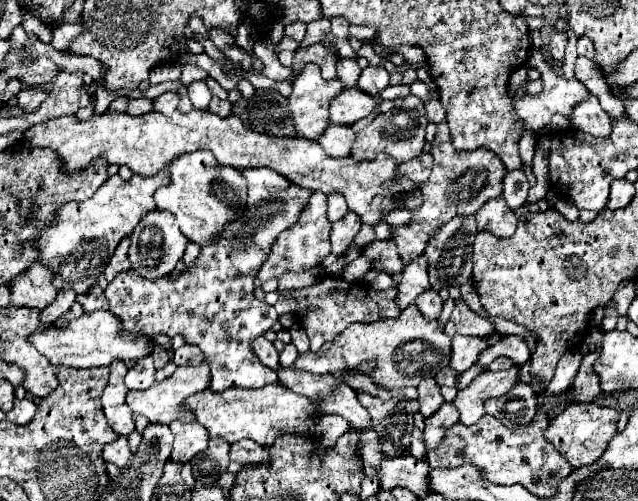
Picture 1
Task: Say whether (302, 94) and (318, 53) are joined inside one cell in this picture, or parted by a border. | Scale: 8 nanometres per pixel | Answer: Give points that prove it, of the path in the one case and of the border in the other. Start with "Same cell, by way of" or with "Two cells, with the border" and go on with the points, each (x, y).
Two cells, with the border (294, 79), (310, 63), (316, 64), (326, 79), (334, 78), (337, 75)

